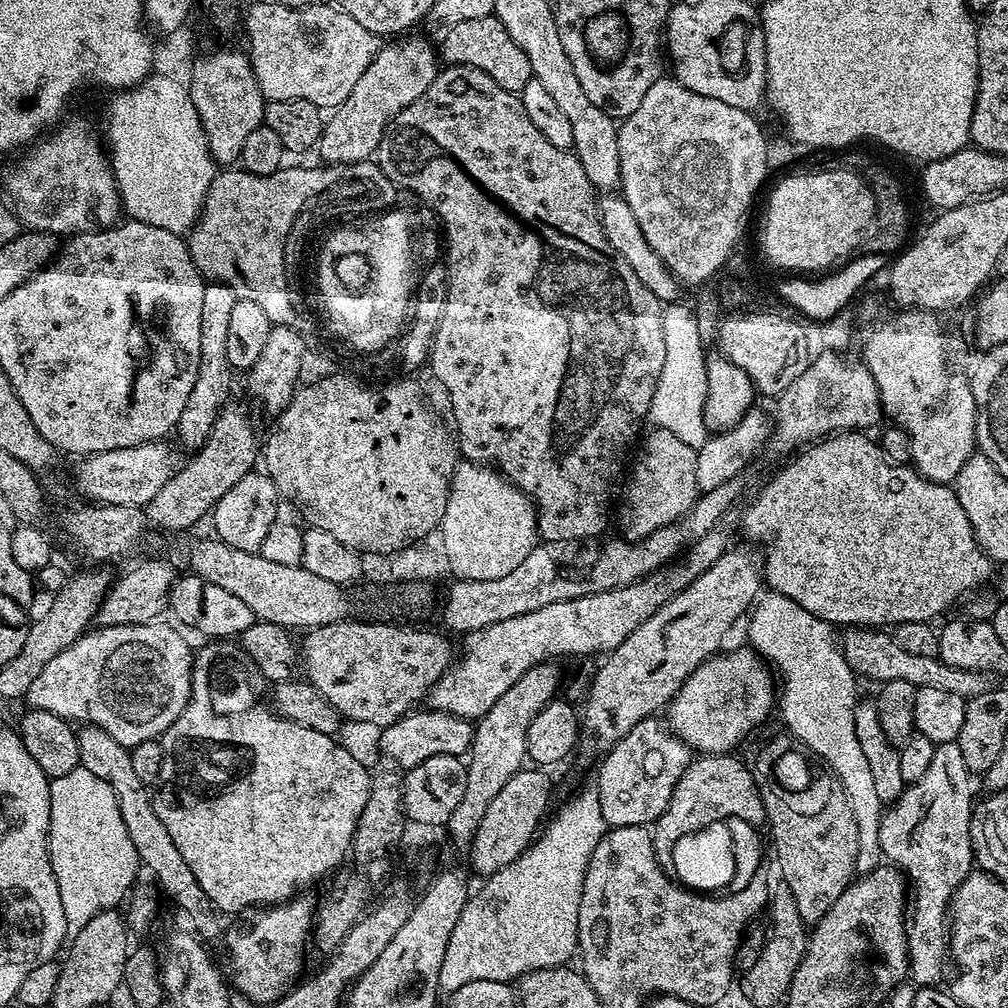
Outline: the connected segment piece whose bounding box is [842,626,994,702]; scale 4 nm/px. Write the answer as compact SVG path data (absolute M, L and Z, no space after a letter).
M852 626L842 636L842 651L846 662L856 673L857 677L869 676L875 682L886 680L901 680L910 682L918 688L931 686L937 690L950 690L950 694L958 694L958 698L969 700L978 694L986 694L994 687L994 680L989 673L978 670L958 670L958 666L946 666L939 656L924 657L922 654L910 654L898 646L895 635L884 630L873 630L868 626Z

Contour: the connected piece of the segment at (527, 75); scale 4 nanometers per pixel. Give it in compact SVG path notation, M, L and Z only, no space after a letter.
M495 14L486 18L470 18L467 22L458 22L445 32L448 33L445 34L444 41L438 44L438 56L445 65L474 66L490 74L490 78L494 78L494 82L498 82L502 90L510 90L517 94L524 89L526 82L533 80L530 61L527 60L526 54L518 46L518 42L510 38L506 26L502 26L502 22Z

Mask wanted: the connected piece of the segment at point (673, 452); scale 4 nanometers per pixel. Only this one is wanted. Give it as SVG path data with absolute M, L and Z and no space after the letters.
M653 427L651 431L643 433L623 481L619 535L633 542L644 540L654 534L654 530L662 530L662 526L670 526L674 521L681 520L696 505L698 495L694 478L696 449L670 434L670 430Z

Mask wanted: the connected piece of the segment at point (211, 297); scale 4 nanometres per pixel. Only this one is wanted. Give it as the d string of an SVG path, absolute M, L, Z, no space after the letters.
M208 282L204 285L202 294L202 346L200 347L200 357L198 358L198 378L194 378L194 390L190 390L190 398L186 398L186 406L182 409L182 418L178 418L174 429L174 436L180 439L180 444L189 450L200 449L206 442L214 429L215 420L220 417L220 412L229 404L232 395L232 376L234 369L226 358L226 337L230 327L230 317L232 317L234 306L236 305L236 295L225 284Z

